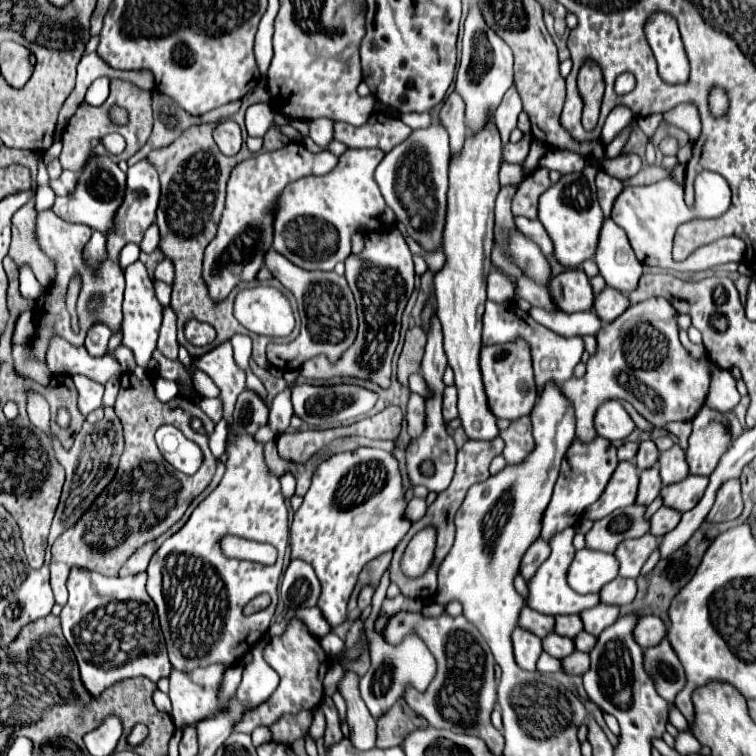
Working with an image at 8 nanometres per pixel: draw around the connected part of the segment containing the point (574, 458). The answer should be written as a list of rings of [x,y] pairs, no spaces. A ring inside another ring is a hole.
[[[595,438],[589,444],[581,444],[579,440],[573,440],[573,444],[569,446],[569,450],[563,458],[559,480],[553,490],[553,498],[547,506],[547,510],[543,512],[543,530],[541,530],[543,540],[549,540],[549,536],[553,536],[553,532],[575,526],[579,522],[585,508],[589,504],[593,504],[605,490],[605,484],[609,482],[613,470],[617,468],[617,462],[619,462],[617,450],[609,440]]]

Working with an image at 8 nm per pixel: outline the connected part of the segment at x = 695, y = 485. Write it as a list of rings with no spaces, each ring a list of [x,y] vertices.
[[[687,476],[681,482],[663,486],[659,496],[663,498],[663,504],[667,508],[673,508],[683,514],[683,512],[691,510],[693,506],[697,506],[707,484],[709,484],[709,478],[705,478],[705,476]]]

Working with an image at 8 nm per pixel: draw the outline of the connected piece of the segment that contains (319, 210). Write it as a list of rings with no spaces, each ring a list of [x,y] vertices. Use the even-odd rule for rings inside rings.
[[[379,148],[345,150],[331,172],[287,184],[275,202],[273,248],[303,270],[333,270],[337,262],[351,254],[353,234],[391,228],[395,214],[373,180],[373,172],[383,156],[385,152]]]

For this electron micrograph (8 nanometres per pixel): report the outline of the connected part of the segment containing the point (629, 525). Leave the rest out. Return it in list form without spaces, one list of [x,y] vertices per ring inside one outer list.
[[[637,504],[611,512],[609,516],[597,520],[585,534],[585,546],[589,550],[613,552],[621,540],[643,536],[649,532],[649,520],[645,520],[643,514],[645,508],[637,508]]]

